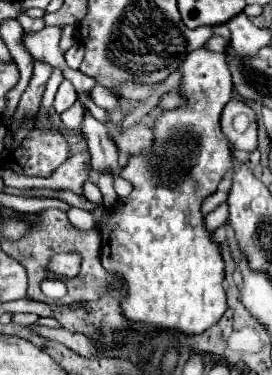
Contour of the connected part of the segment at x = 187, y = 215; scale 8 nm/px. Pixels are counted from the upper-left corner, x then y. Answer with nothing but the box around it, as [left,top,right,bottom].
[100,48,232,336]

